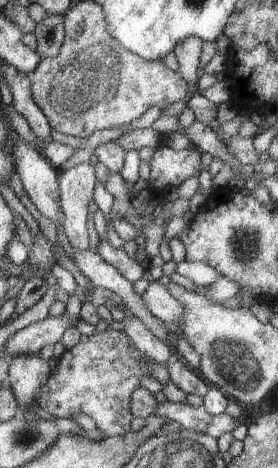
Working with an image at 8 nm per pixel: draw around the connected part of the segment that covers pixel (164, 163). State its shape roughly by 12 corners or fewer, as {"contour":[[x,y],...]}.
{"contour":[[162,147],[151,158],[148,187],[178,187],[202,171],[202,154]]}

